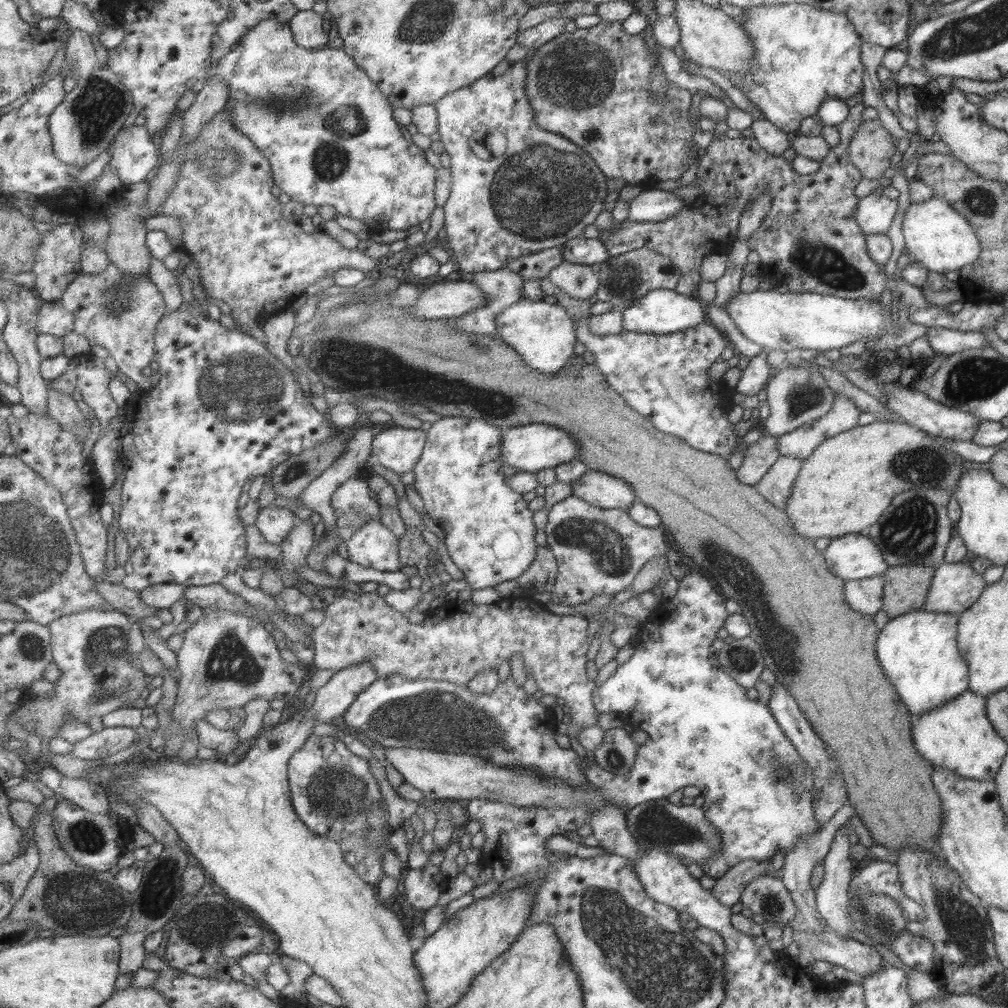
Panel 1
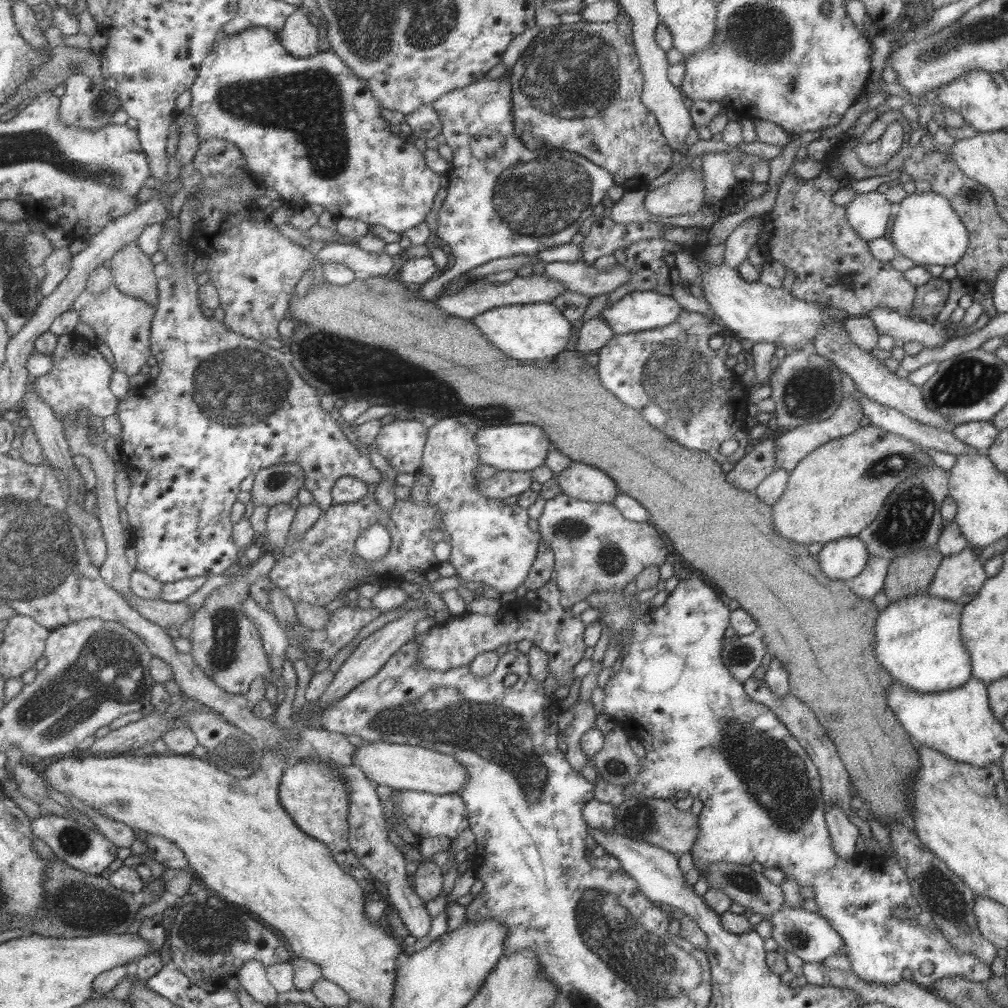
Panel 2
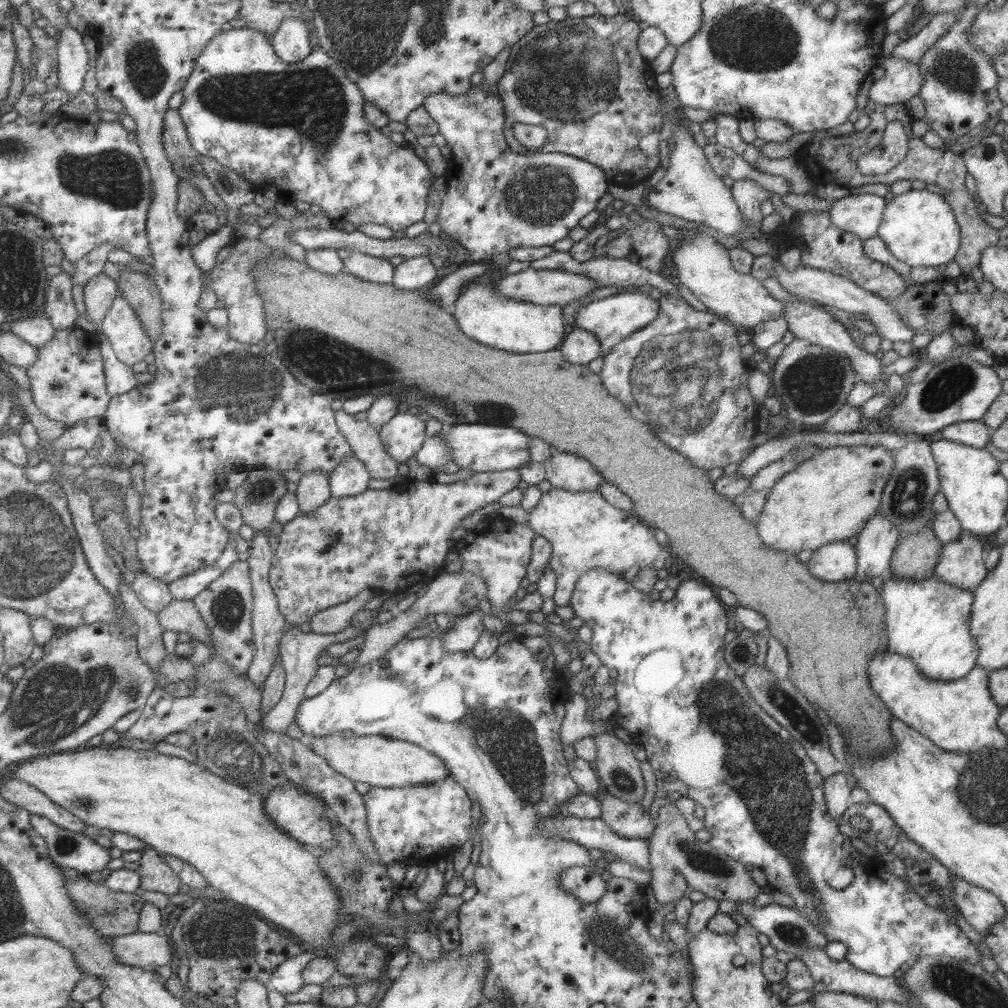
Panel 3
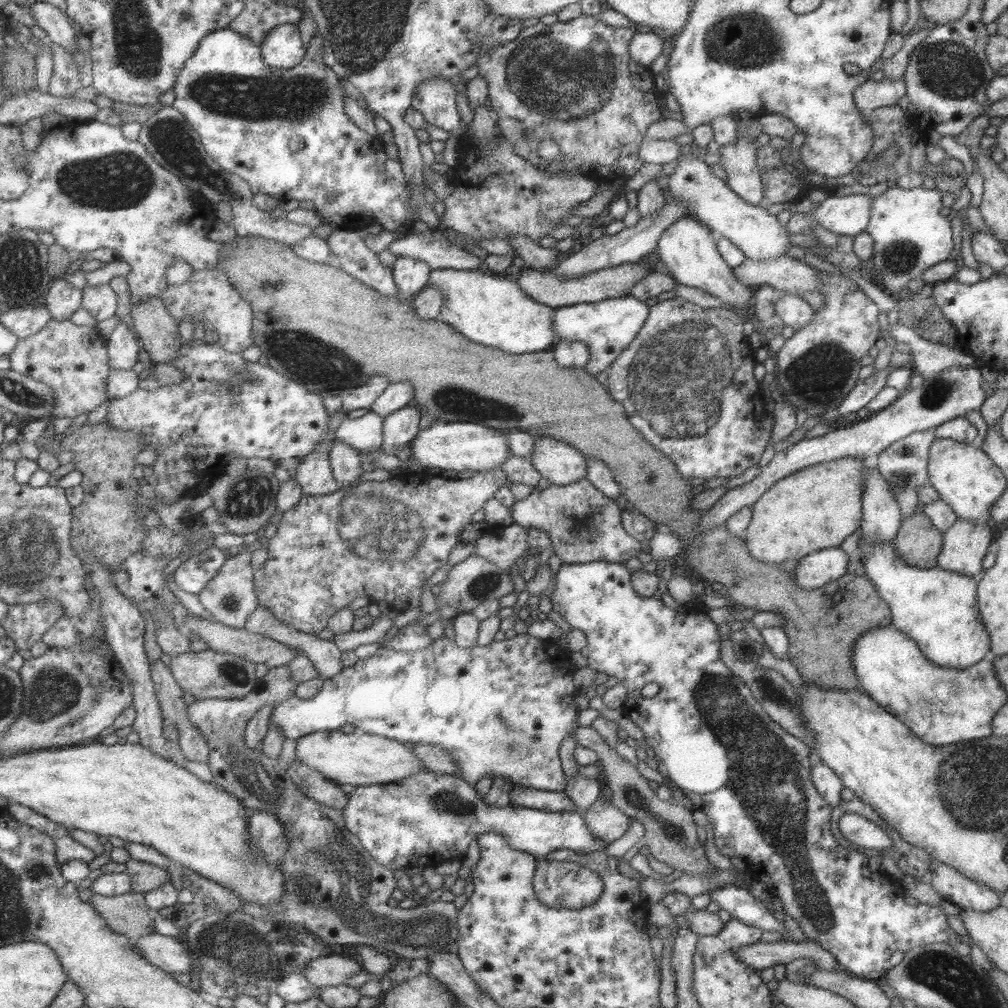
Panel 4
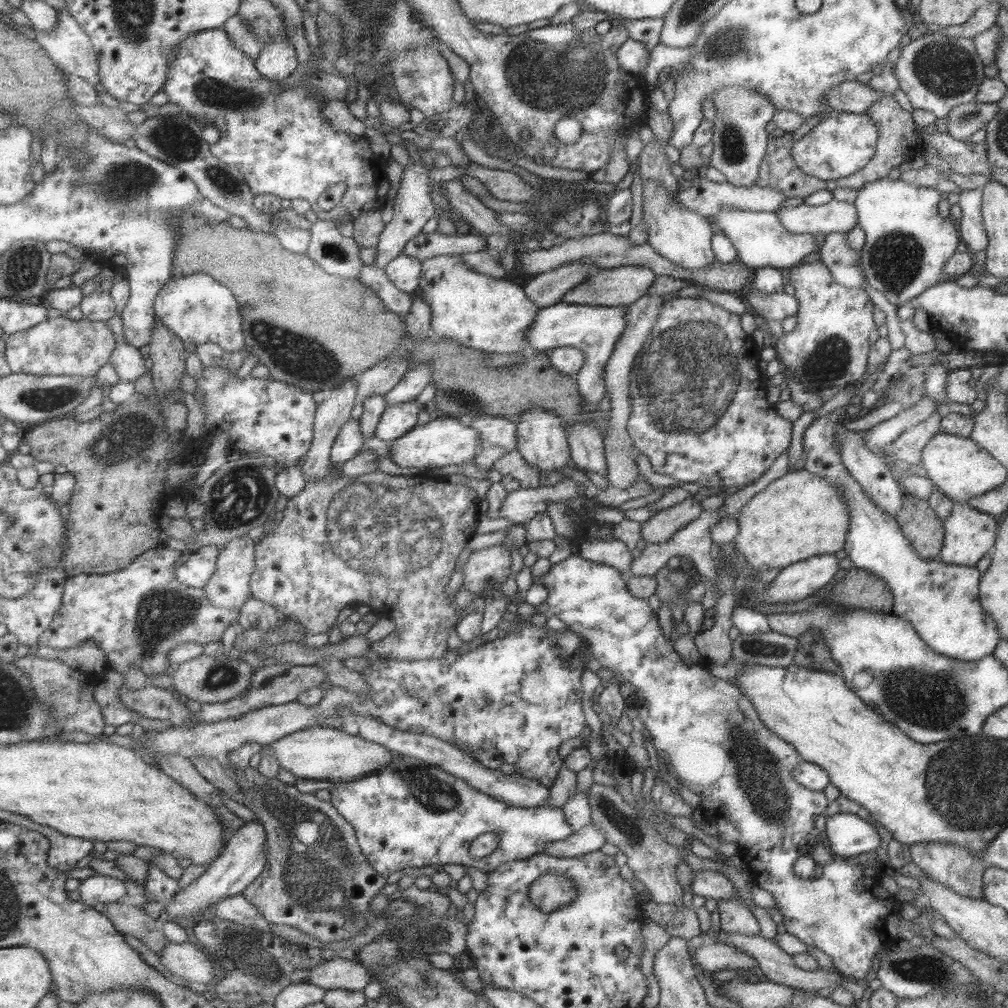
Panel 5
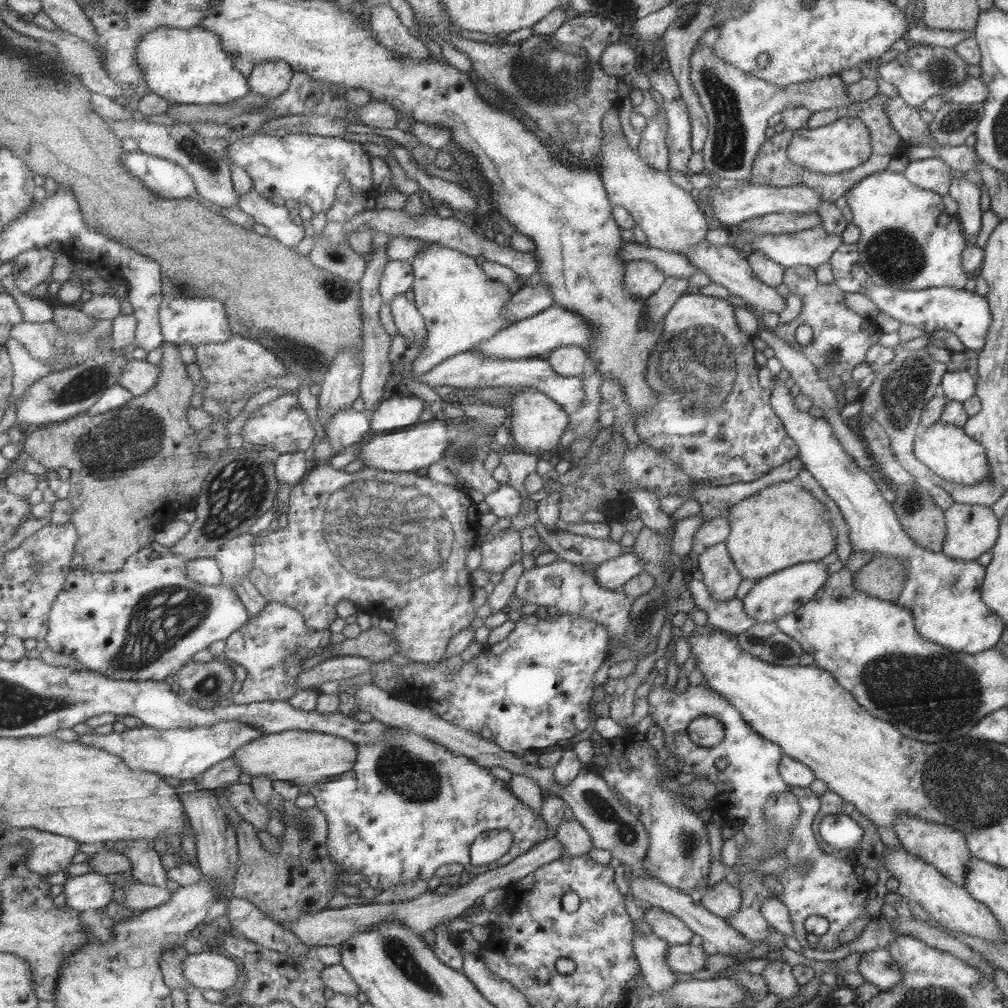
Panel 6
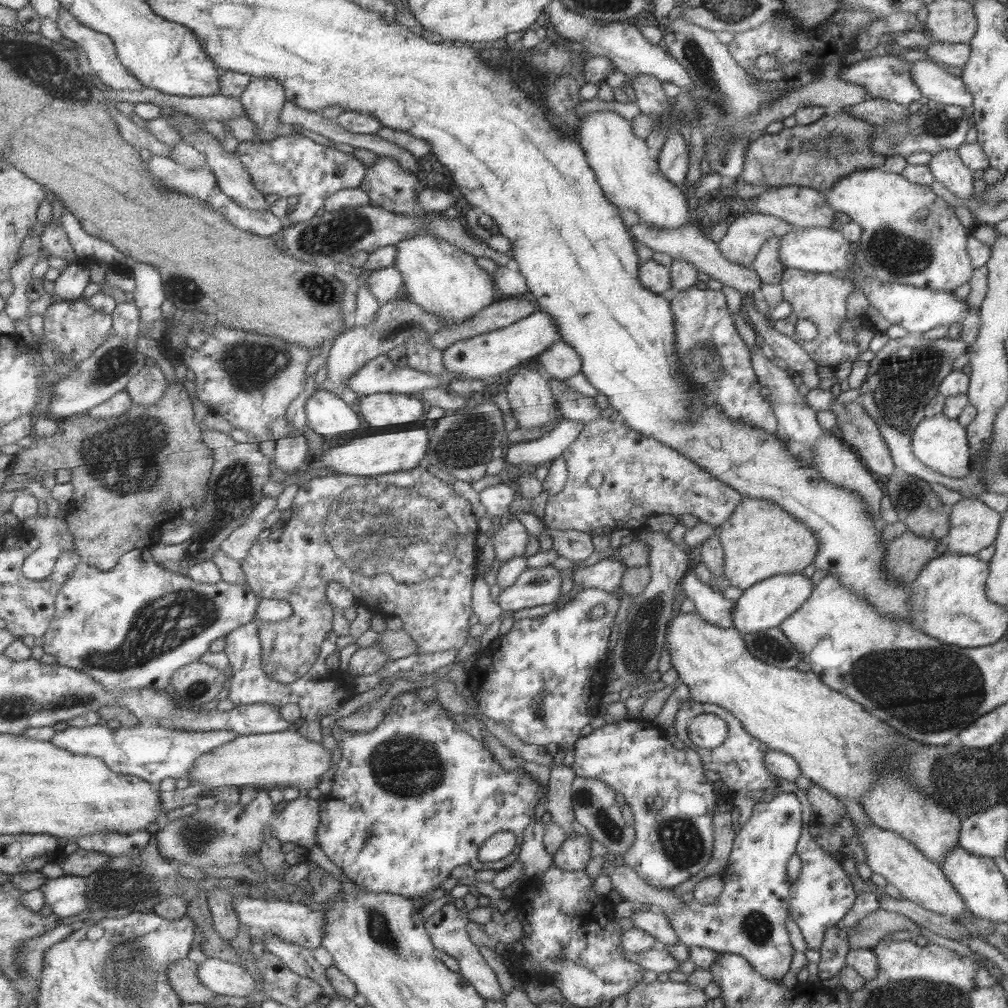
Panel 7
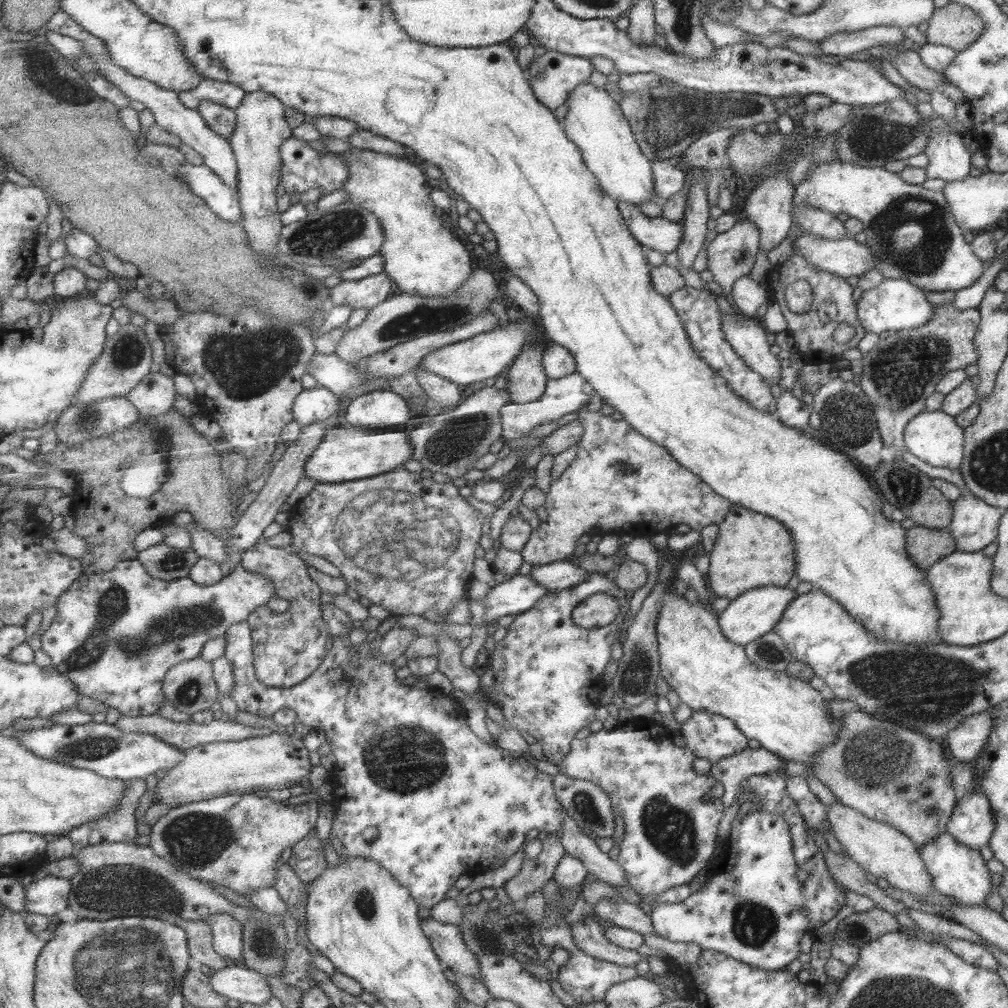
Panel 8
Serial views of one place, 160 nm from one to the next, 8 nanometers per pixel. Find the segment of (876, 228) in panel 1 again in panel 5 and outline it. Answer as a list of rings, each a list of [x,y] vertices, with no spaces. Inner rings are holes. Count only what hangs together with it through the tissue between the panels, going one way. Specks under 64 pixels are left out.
[[[833,198],[825,204],[803,202],[799,206],[777,209],[775,213],[781,226],[791,233],[845,234],[853,225],[857,225],[855,207]]]

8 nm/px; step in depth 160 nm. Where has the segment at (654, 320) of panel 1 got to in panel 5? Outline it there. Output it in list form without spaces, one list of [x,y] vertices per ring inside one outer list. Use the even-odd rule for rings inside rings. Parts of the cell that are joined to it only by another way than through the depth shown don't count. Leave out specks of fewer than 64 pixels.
[[[561,301],[540,308],[524,332],[528,353],[550,352],[559,346],[575,347],[583,353],[583,364],[573,375],[578,394],[582,398],[582,412],[598,408],[597,404],[603,398],[604,366],[613,350],[616,338],[626,325],[625,315],[626,309],[621,306],[587,306]]]

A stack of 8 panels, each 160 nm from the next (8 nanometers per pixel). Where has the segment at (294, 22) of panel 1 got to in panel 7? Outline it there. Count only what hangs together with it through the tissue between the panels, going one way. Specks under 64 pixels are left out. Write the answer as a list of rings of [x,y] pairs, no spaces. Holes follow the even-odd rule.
[[[255,78],[240,98],[248,118],[257,125],[259,136],[254,142],[273,142],[286,105],[286,87],[277,78]]]

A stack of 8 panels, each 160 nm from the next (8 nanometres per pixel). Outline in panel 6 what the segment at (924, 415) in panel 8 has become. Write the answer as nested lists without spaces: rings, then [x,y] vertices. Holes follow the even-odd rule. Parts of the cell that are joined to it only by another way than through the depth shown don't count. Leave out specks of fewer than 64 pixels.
[[[940,420],[920,429],[912,444],[914,457],[935,476],[961,486],[975,486],[989,478],[989,465],[985,458],[985,449],[975,439],[967,436],[960,426]]]

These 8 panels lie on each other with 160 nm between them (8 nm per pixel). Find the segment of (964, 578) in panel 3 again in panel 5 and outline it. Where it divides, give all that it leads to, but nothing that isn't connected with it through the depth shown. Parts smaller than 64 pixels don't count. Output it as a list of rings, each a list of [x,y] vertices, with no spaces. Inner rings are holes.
[[[966,502],[953,504],[953,510],[943,520],[944,536],[942,549],[937,559],[952,565],[975,567],[975,563],[994,546],[997,524],[993,515],[978,512],[969,507]]]

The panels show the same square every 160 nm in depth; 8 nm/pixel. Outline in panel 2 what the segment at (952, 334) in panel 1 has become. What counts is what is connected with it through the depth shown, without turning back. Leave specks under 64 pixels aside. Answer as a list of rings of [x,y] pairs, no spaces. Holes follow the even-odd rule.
[[[874,306],[865,316],[871,319],[880,335],[887,334],[904,343],[918,342],[923,347],[940,347],[952,334],[946,328],[935,328],[931,321],[910,319],[889,307]]]

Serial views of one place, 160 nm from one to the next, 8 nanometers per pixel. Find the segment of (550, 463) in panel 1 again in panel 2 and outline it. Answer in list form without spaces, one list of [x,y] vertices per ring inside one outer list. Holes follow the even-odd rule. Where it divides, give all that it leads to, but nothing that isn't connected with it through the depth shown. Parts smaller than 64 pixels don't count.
[[[509,424],[509,426],[489,426],[475,430],[477,453],[480,463],[491,466],[497,471],[531,471],[545,464],[547,449],[553,449],[541,427],[532,424]]]

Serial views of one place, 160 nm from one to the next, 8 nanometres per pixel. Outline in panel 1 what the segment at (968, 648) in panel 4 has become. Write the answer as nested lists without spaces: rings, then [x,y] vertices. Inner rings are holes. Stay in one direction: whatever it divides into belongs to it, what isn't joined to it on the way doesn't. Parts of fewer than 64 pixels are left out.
[[[922,608],[890,618],[877,633],[875,654],[889,682],[892,682],[901,702],[910,714],[915,717],[944,702],[958,697],[968,689],[968,666],[956,645],[957,613],[927,612]]]

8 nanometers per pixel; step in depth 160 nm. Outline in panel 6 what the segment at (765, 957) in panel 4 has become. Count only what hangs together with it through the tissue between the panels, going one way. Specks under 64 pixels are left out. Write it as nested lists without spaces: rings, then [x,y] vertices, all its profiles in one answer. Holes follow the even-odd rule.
[[[669,945],[667,947],[667,956],[665,956],[665,965],[671,973],[691,974],[705,968],[704,962],[707,955],[703,953],[701,946]]]

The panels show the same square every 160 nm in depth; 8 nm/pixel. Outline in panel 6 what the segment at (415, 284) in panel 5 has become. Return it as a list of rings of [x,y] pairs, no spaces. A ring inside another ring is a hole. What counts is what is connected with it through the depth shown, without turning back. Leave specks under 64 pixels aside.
[[[407,260],[389,262],[380,282],[380,293],[384,302],[391,304],[397,296],[409,292],[415,279],[413,262]]]

